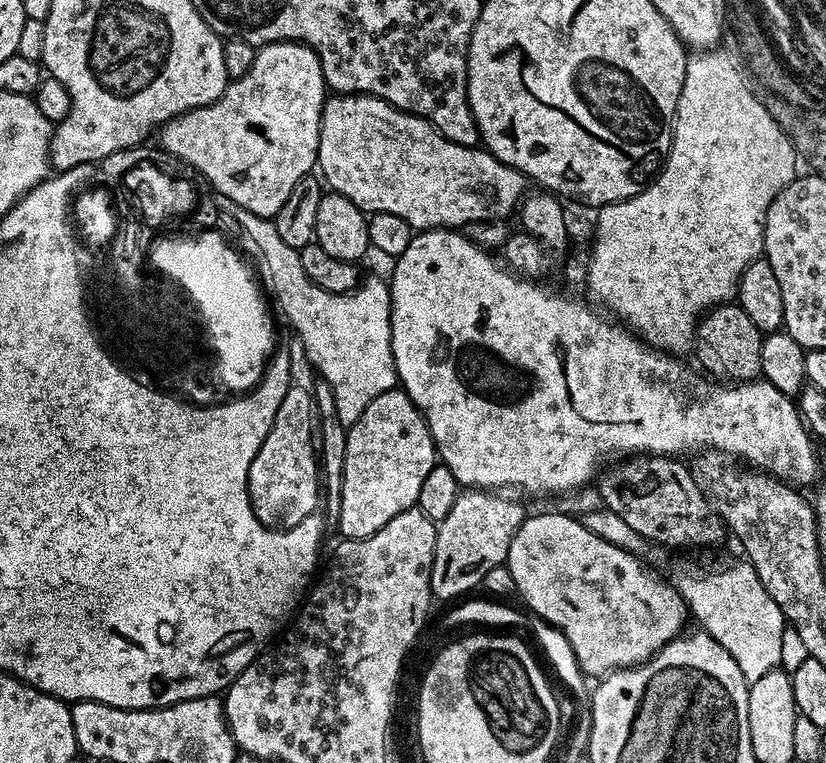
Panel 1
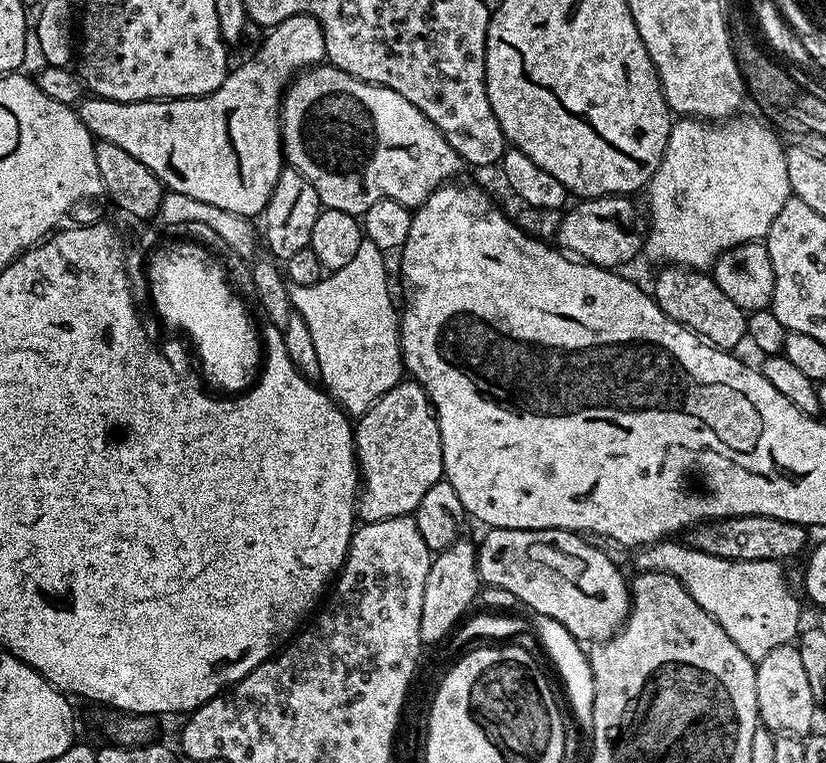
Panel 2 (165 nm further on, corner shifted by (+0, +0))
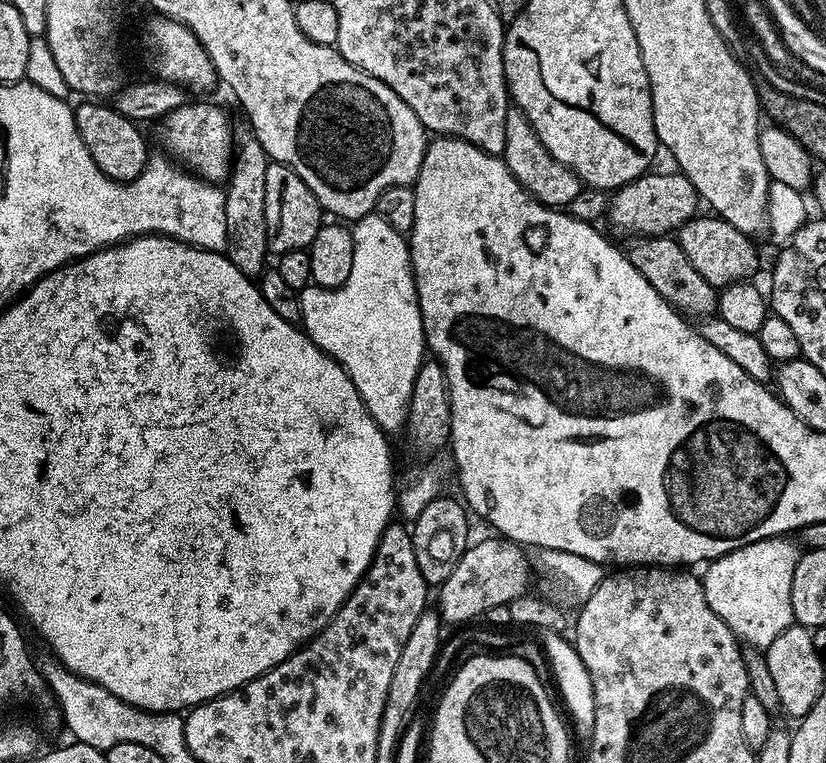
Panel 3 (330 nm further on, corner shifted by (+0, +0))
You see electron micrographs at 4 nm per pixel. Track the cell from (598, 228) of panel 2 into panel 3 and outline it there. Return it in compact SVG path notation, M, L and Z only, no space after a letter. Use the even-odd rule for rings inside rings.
M678 170L656 171L644 173L613 193L606 216L616 231L636 238L664 236L675 233L697 215L700 199L693 183Z

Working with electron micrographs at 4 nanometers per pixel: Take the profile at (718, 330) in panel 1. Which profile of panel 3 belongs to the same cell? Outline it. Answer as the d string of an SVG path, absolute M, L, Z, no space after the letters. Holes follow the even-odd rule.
M671 235L645 236L631 242L633 244L626 248L628 261L634 270L638 270L638 274L642 274L642 278L646 278L646 282L650 282L650 286L654 286L654 290L658 290L658 294L662 294L669 306L681 314L693 312L696 318L710 316L717 311L718 289L706 282L694 266L690 266L690 258L686 258L679 239Z

